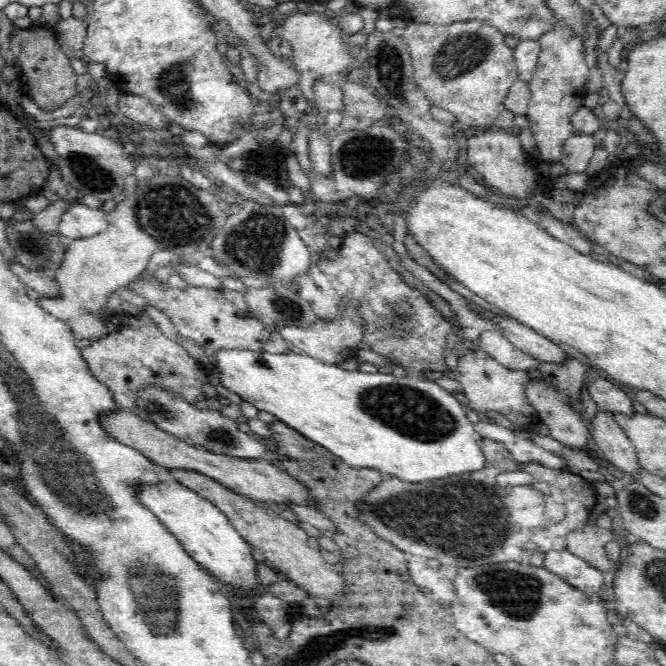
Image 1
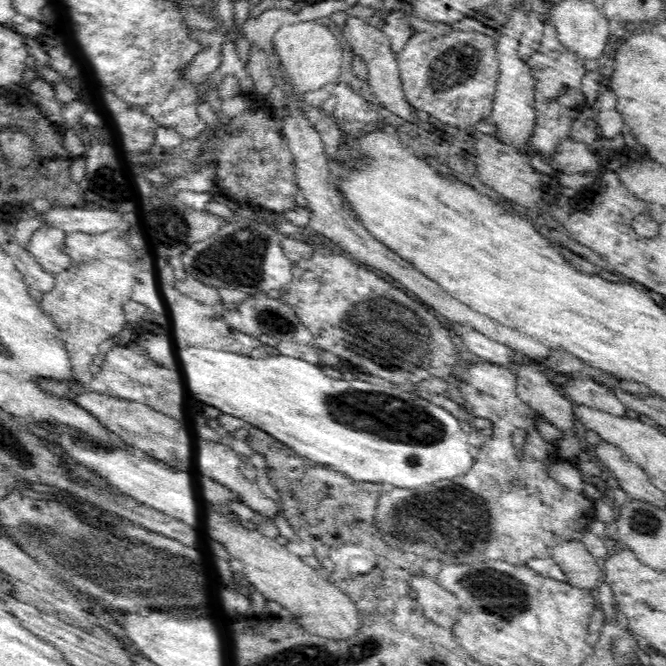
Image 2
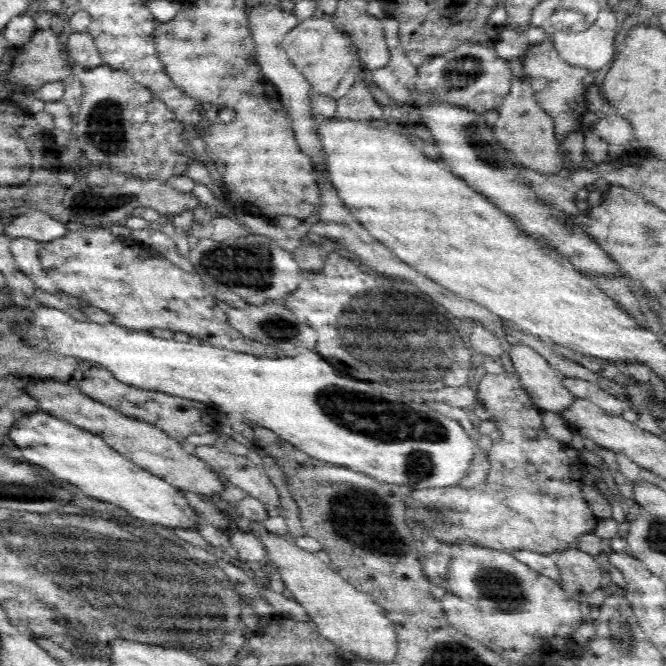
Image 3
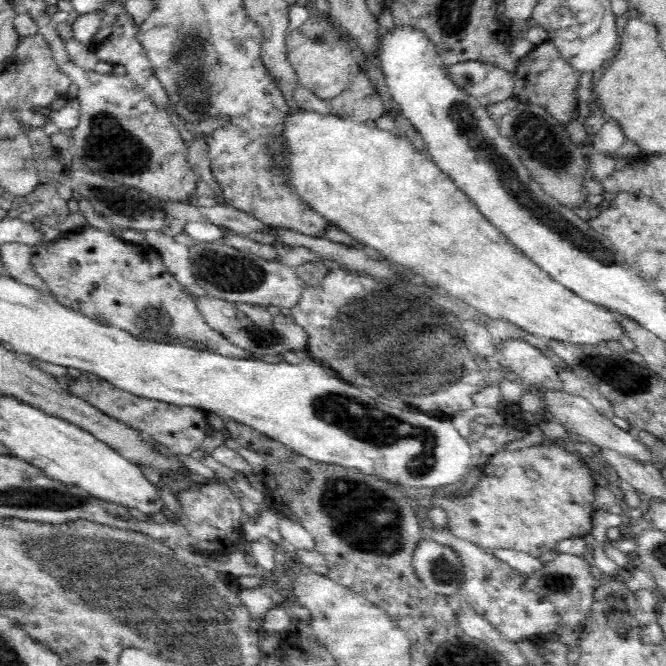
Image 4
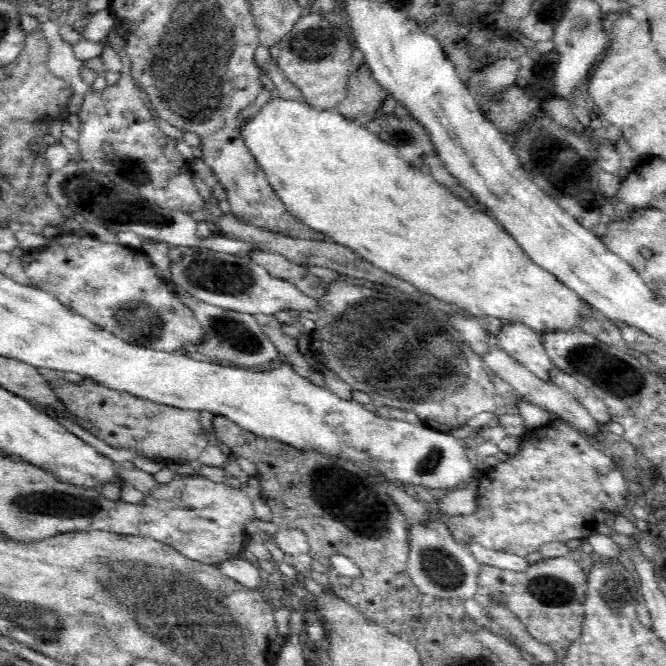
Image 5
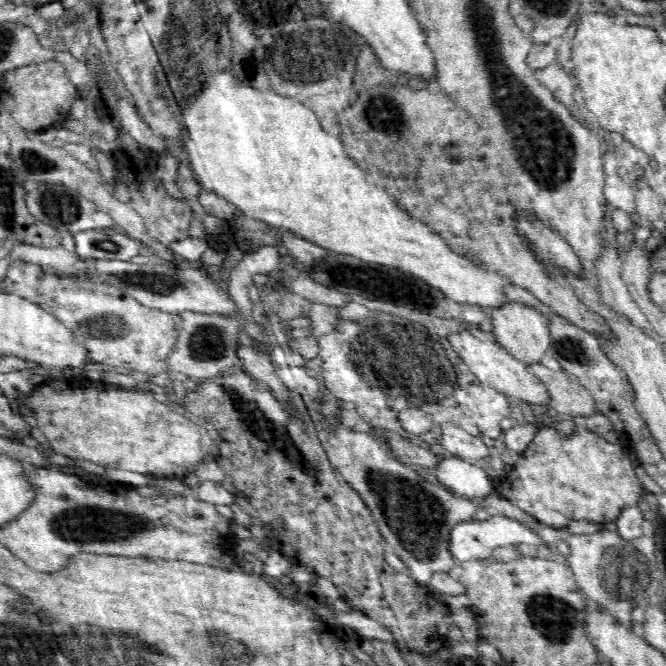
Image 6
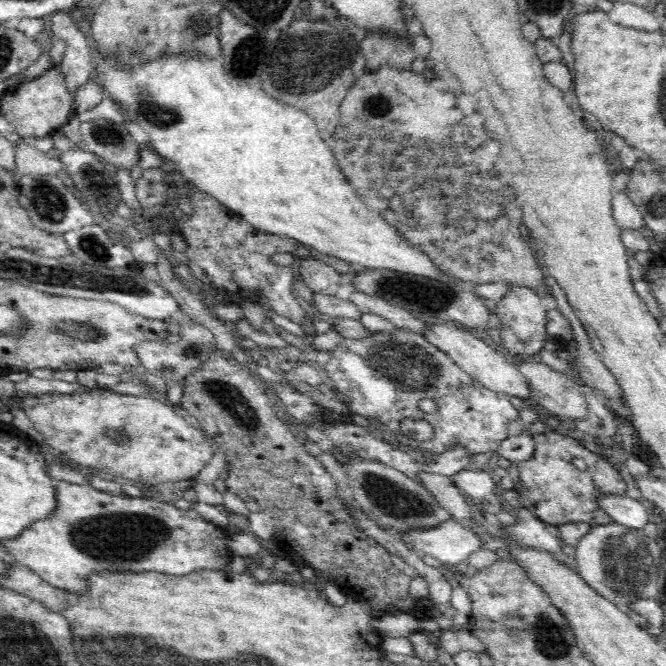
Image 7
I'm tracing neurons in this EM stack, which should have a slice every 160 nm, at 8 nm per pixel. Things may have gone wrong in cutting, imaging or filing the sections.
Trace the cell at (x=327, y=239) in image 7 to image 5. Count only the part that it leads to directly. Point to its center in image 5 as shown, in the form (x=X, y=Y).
(x=335, y=176)

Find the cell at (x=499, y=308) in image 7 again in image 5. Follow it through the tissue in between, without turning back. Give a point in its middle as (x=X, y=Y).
(x=522, y=345)

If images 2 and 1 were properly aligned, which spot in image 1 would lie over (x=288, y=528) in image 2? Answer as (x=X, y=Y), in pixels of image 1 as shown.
(x=306, y=523)

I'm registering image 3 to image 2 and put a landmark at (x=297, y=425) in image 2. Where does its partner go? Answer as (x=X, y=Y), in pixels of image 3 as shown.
(x=308, y=422)

